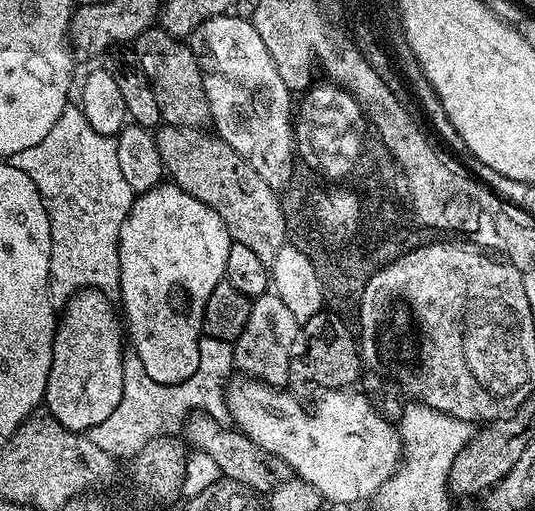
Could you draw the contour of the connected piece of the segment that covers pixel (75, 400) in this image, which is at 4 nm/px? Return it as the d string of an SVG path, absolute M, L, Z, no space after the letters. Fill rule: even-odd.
M98 289L81 290L63 306L58 317L50 379L46 383L43 404L54 415L54 419L62 423L62 427L75 433L84 433L110 419L110 415L114 415L114 407L118 407L122 399L122 363L125 350L120 349L120 325L116 322L116 313L108 301L111 300Z

